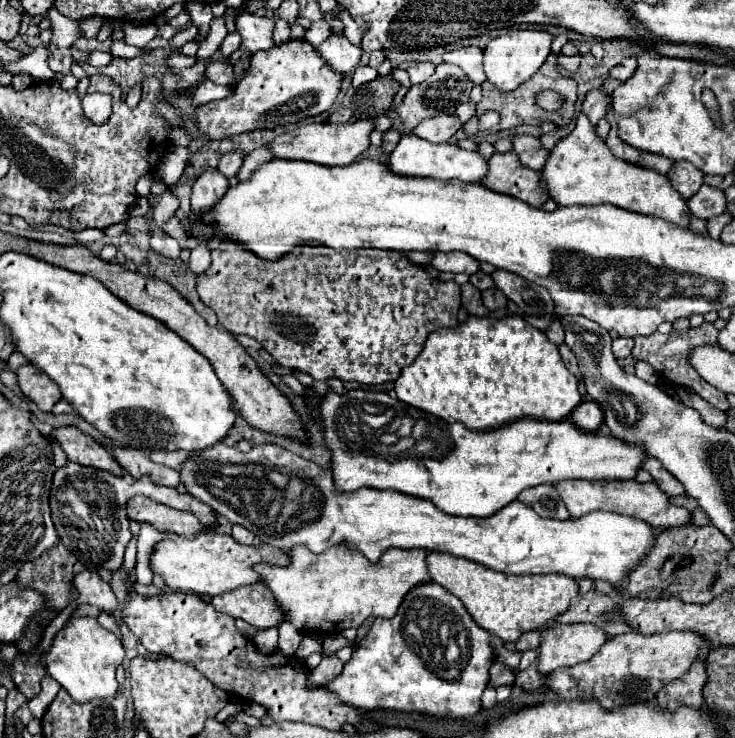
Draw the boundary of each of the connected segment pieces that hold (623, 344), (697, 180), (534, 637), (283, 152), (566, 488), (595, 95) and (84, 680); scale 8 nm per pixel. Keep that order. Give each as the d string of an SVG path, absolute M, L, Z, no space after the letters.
M618 337L618 339L614 339L612 351L614 351L616 359L624 359L624 357L628 357L632 353L632 347L634 347L632 337Z
M680 161L676 163L668 175L666 175L672 183L672 187L684 197L690 199L704 183L704 175L700 175L700 169L696 169L692 163L688 161Z
M529 631L524 633L516 642L516 649L519 652L536 650L541 642L541 631Z
M358 119L354 123L310 123L288 131L276 137L270 147L274 157L282 159L306 159L326 167L344 167L354 163L368 147L370 147L370 133L374 131L374 119Z
M568 479L556 483L556 489L570 511L572 519L578 519L590 511L610 511L628 515L634 519L646 521L652 529L672 529L692 523L692 515L678 505L672 505L666 493L656 483L636 483L636 481L586 481L586 479Z
M596 87L596 89L588 91L588 95L582 103L582 111L590 117L592 123L598 123L606 115L610 103L612 103L612 97L602 87Z
M72 617L52 639L46 651L46 671L56 679L74 701L86 703L90 699L114 697L118 691L116 667L124 659L122 641L106 631L94 617Z

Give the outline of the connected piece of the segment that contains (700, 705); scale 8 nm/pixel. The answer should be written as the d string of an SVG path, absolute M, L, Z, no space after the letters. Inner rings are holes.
M696 661L692 669L680 677L674 683L668 683L660 693L658 693L658 705L664 709L678 709L678 707L694 707L694 709L704 709L704 699L702 699L702 687L706 685L708 675L706 667L702 661Z

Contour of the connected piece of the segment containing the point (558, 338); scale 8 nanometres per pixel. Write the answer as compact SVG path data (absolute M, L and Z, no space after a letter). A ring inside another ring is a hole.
M554 317L554 319L552 319L550 327L548 327L544 333L550 337L550 341L552 341L552 343L556 343L556 345L564 343L564 329L562 329L562 323L560 323L560 319L558 319L558 317Z

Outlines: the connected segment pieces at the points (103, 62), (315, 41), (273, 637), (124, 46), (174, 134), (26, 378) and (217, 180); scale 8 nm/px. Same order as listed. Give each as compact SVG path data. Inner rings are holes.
M92 51L92 53L90 53L90 59L88 59L88 63L100 69L100 67L106 67L106 65L110 65L110 63L112 63L112 57L110 57L108 53L100 53L100 51Z
M322 19L322 21L316 21L316 23L312 23L308 29L306 29L306 41L310 43L310 45L320 45L328 35L332 33L332 27Z
M271 627L257 633L252 639L254 645L264 654L272 653L272 650L278 648L278 630L276 627Z
M112 41L112 57L130 59L130 57L136 57L136 55L144 55L144 51L140 47L128 45L126 41Z
M173 127L170 132L169 141L175 146L187 147L191 137L182 128Z
M22 365L18 371L18 385L26 397L30 397L42 411L52 411L52 407L62 399L58 385L34 365Z
M206 169L192 187L192 213L200 217L228 191L228 179L218 169Z

